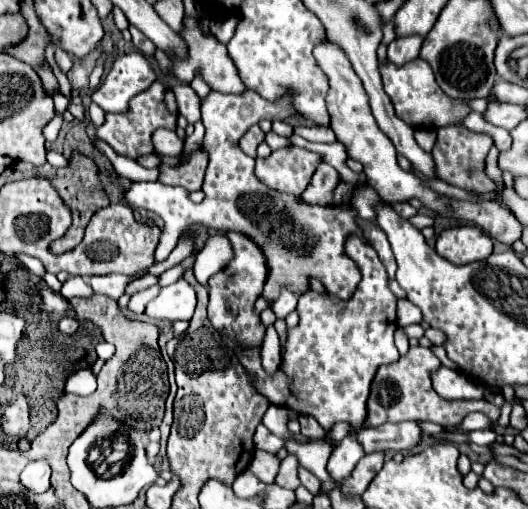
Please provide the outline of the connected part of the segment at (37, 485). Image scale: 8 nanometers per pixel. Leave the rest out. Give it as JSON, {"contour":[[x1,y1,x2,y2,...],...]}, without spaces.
{"contour":[[38,459,38,461,30,461,26,465,26,469,20,475,20,481,30,491,44,493,50,487,50,475,52,475,52,469,50,469,48,461]]}

